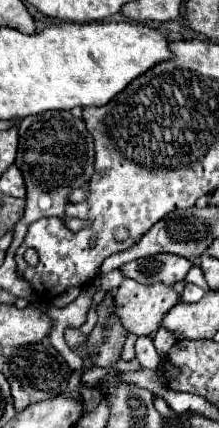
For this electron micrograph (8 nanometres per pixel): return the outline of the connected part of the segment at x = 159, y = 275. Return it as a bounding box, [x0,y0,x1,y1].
[119,253,193,285]

